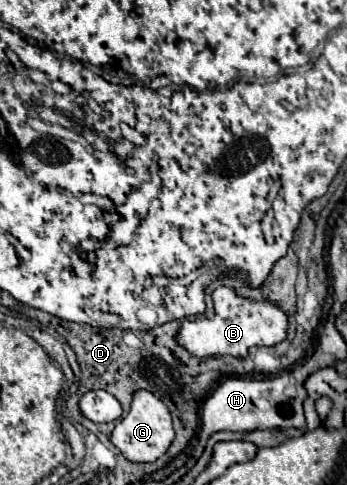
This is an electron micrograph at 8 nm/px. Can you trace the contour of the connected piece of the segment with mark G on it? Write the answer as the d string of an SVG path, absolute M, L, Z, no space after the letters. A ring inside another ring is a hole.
M146 389L134 391L128 415L120 423L116 423L116 427L112 431L112 443L122 451L122 455L126 459L138 461L138 463L148 463L148 461L156 461L158 457L162 457L166 453L166 449L170 447L172 439L174 439L172 419L170 419L170 411L164 405L164 401L160 401L154 393L150 393Z

